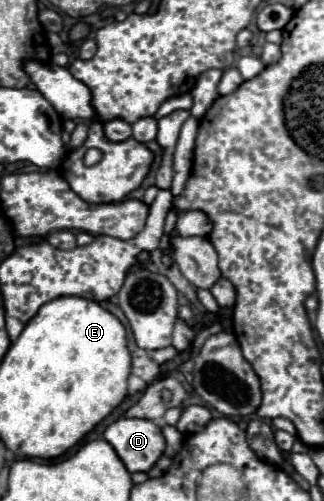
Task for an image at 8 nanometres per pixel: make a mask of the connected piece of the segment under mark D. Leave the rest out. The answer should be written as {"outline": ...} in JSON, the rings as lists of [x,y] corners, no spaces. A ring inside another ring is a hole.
{"outline":[[[120,418],[106,428],[104,440],[112,444],[130,474],[148,472],[164,452],[164,436],[150,420]]]}

